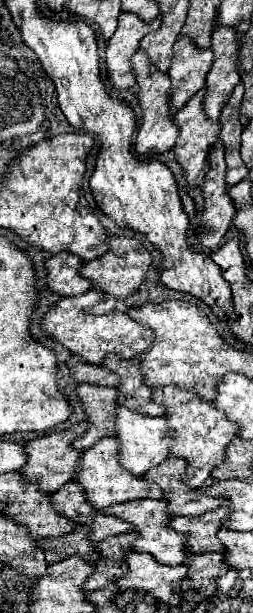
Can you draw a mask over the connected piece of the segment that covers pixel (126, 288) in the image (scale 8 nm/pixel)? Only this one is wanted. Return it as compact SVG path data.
M111 238L109 240L109 252L99 256L97 260L85 262L79 268L79 276L87 278L95 290L101 290L105 294L105 298L97 307L93 308L93 314L103 315L114 310L117 300L123 301L128 296L135 293L145 278L145 272L149 270L149 252L145 250L145 246L141 246L139 240L131 240L131 238Z

